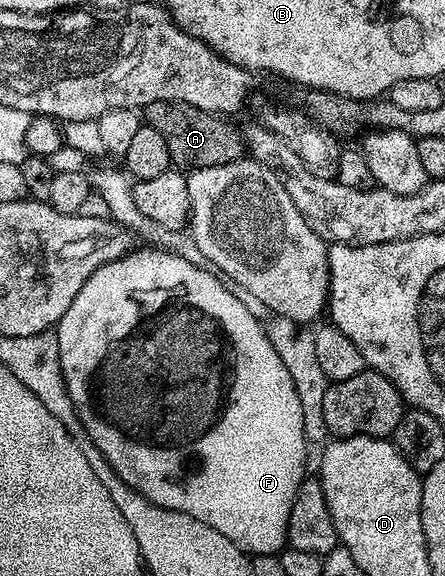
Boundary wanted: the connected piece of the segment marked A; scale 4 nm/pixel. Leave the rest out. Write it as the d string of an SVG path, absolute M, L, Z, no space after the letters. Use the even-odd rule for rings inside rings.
M150 102L142 110L143 119L166 141L166 150L170 150L170 158L173 165L180 170L191 170L194 168L209 168L210 166L226 166L226 162L243 160L246 156L246 145L244 143L243 131L231 128L223 115L206 110L198 110L198 106L189 104L175 104L174 102Z

